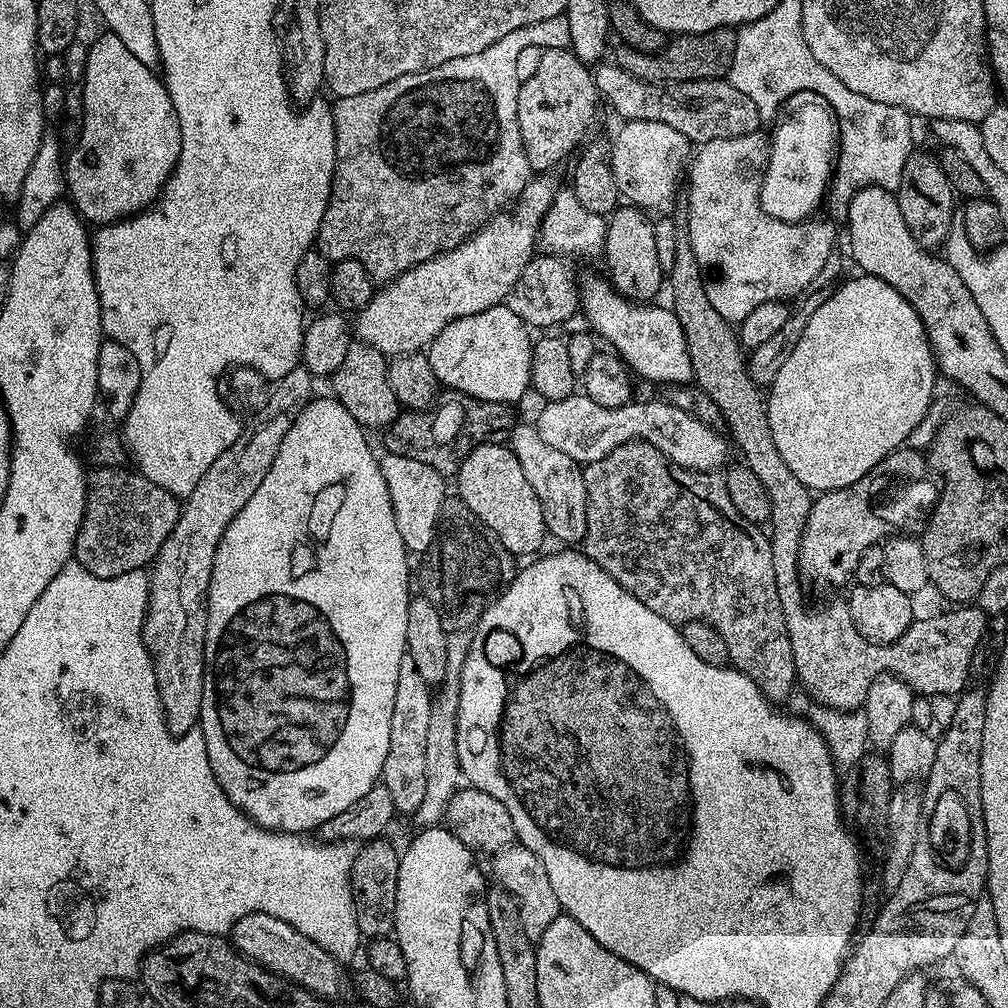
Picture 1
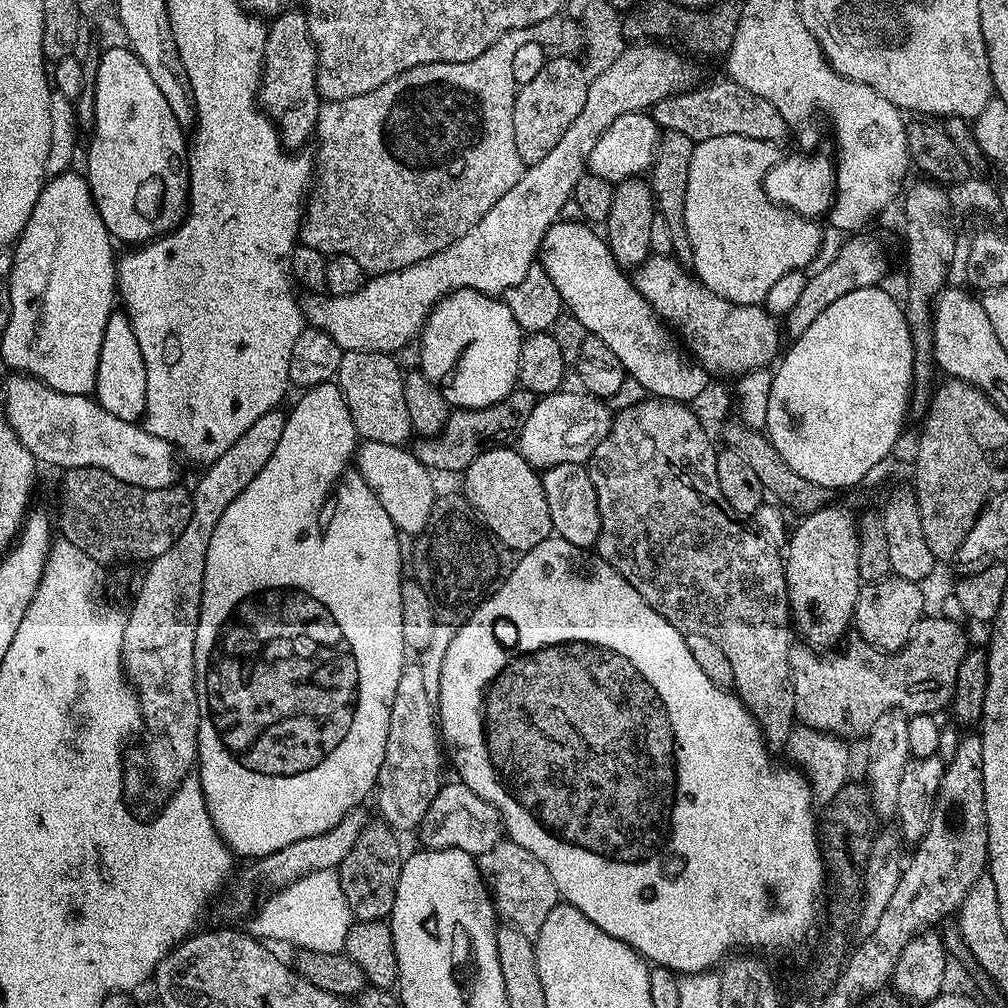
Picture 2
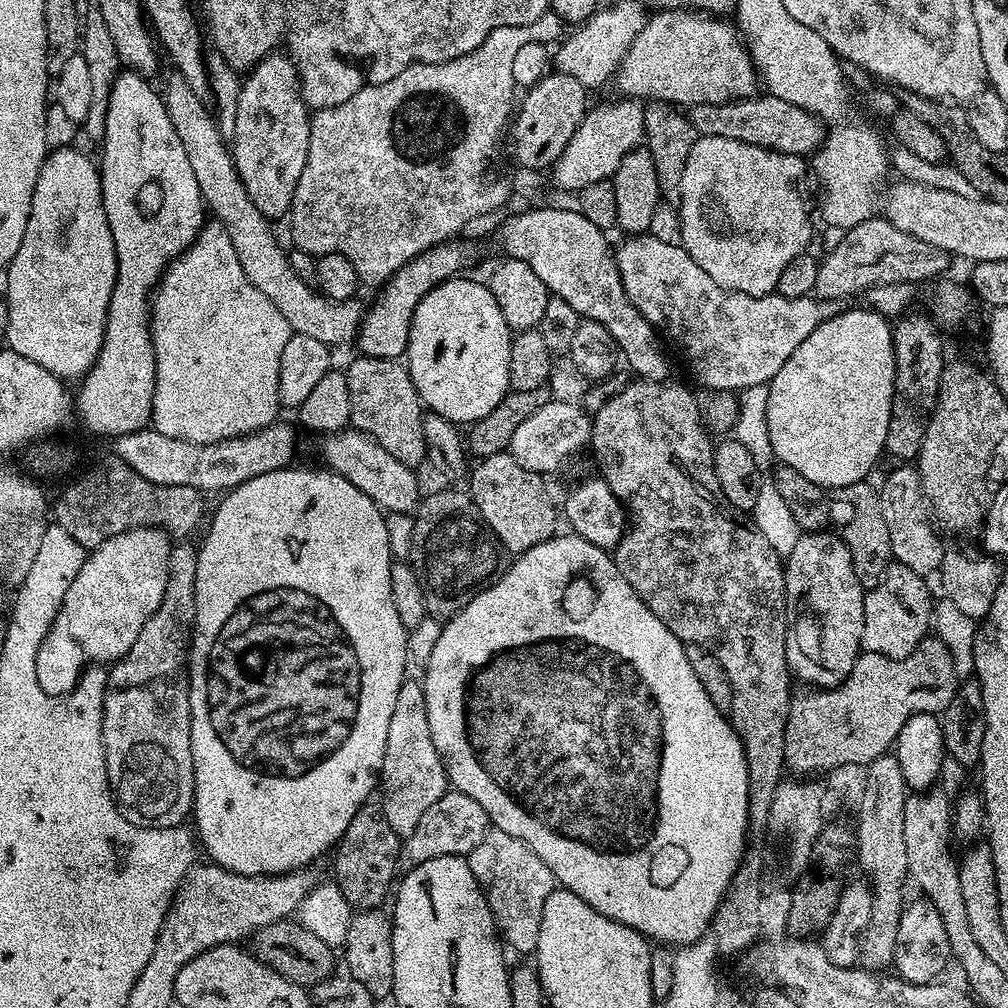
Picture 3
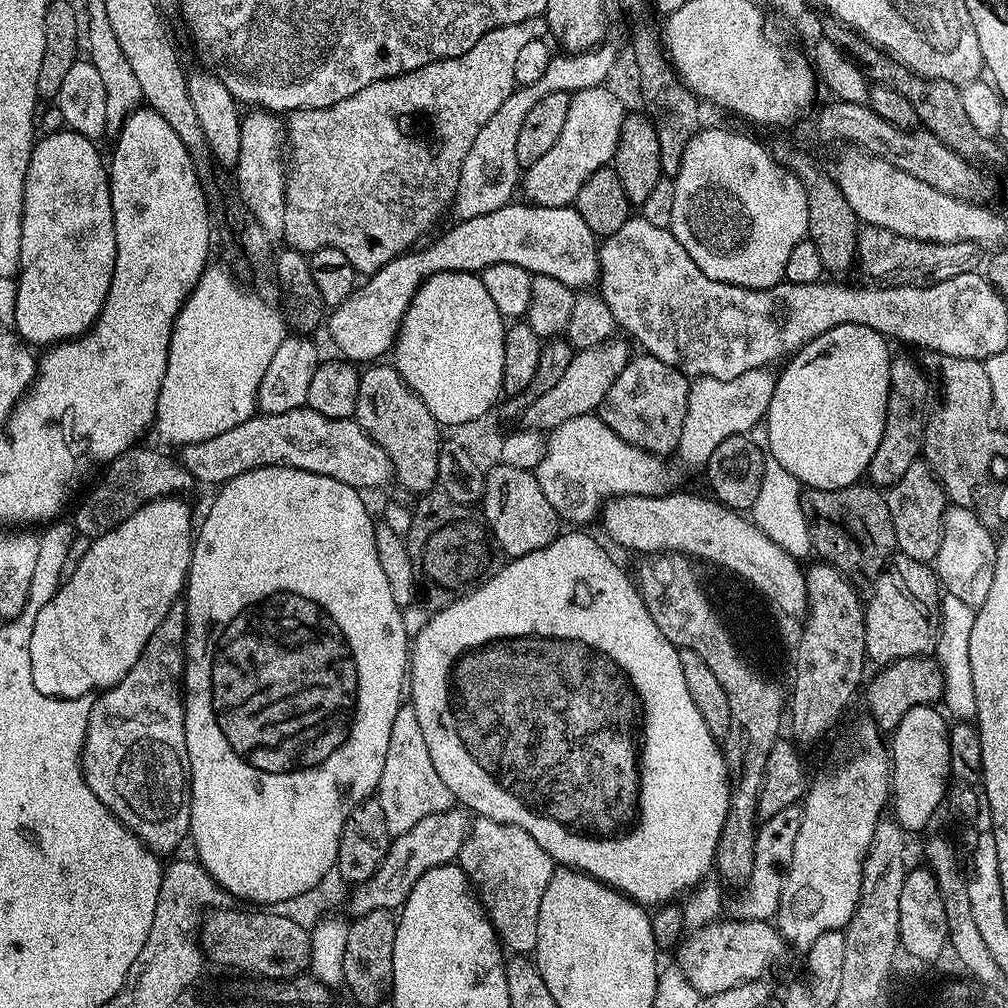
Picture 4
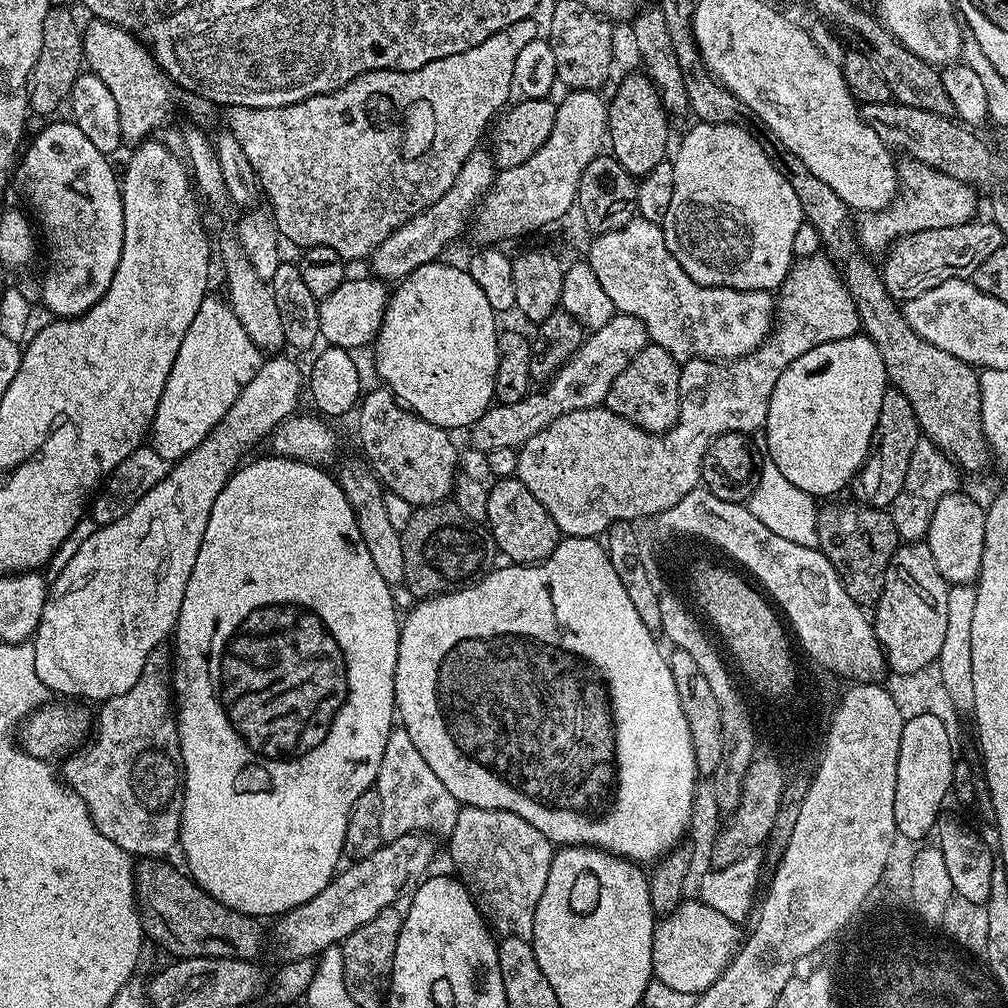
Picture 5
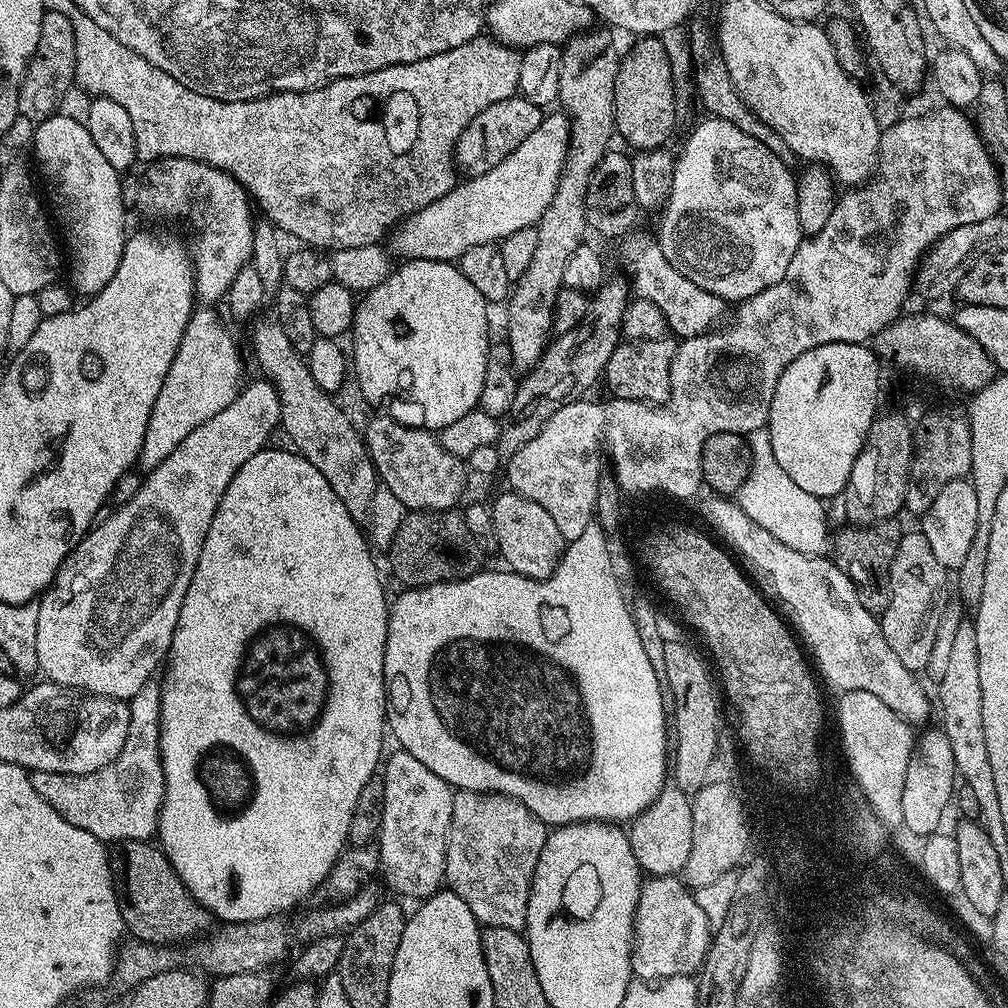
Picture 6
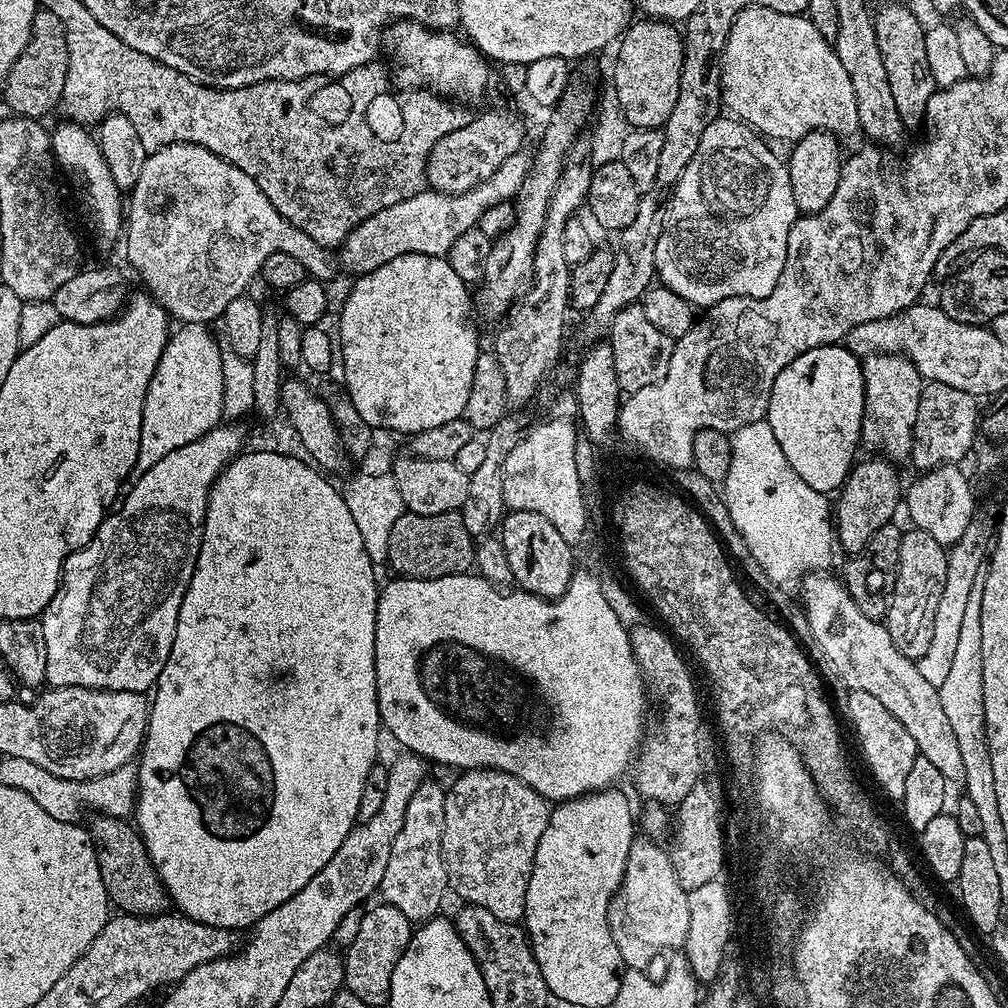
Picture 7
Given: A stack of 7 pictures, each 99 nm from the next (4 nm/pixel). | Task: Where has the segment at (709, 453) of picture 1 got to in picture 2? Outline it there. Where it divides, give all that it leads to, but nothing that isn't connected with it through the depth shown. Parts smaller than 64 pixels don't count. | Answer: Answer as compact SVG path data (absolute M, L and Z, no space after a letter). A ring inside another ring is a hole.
M583 390L576 392L551 392L536 401L530 410L530 419L522 426L518 441L518 451L526 462L537 470L553 468L559 464L584 464L594 454L594 450L606 438L612 425L613 409L608 409L599 396L589 396Z

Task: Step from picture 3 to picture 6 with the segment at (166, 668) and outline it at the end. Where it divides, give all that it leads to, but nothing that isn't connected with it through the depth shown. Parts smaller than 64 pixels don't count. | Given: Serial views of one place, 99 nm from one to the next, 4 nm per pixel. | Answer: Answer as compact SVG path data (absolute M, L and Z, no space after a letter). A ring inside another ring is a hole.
M150 682L146 686L142 686L142 690L138 690L138 694L132 697L128 709L130 710L130 730L128 731L126 744L122 746L122 754L118 754L118 758L114 758L114 762L102 766L102 770L94 770L90 774L31 773L34 790L38 790L40 797L50 806L54 806L54 810L58 810L58 814L62 814L62 818L66 818L66 822L70 822L76 828L86 830L86 834L94 834L94 838L105 842L119 842L121 840L151 841L157 835L160 826L160 811L164 805L164 771L162 770L162 758L160 757L160 684Z

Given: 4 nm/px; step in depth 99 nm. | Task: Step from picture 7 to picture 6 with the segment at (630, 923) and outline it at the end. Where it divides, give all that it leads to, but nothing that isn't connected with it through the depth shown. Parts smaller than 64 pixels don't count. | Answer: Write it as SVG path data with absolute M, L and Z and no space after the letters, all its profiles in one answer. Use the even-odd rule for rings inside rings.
M653 876L643 881L636 907L632 970L641 981L665 982L699 973L711 946L713 925L698 906L693 889L676 876Z

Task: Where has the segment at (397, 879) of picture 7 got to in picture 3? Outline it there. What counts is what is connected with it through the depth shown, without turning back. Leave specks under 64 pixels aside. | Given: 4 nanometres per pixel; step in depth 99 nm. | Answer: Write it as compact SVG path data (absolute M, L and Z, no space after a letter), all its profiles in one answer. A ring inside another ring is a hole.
M405 679L394 701L394 714L390 717L390 734L386 734L386 754L378 781L378 803L384 809L386 822L390 822L397 836L409 836L414 826L418 826L422 814L426 814L434 802L444 797L449 788L444 764L430 738L423 683L419 679Z

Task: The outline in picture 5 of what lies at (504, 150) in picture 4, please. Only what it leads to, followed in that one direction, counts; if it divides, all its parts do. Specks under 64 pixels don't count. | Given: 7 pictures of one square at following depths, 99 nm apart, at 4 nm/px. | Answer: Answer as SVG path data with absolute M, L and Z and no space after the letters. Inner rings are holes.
M477 148L473 151L455 178L454 185L437 203L432 203L425 211L415 215L409 222L403 223L394 234L390 234L390 238L386 238L386 242L382 242L373 250L370 257L371 275L383 282L399 282L418 266L435 263L457 234L463 228L465 231L469 216L492 187L497 171L495 161L485 149L483 151L482 148Z

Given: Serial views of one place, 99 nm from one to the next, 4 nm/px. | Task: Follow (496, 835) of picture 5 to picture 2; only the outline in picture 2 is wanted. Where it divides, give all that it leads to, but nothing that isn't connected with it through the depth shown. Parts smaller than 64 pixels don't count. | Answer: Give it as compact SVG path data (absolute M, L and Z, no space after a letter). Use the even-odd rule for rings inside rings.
M507 838L483 852L478 857L478 863L480 876L488 885L497 913L507 923L522 930L522 934L535 938L542 930L542 922L546 922L550 910L554 910L560 900L560 892L554 886L554 878L550 878L550 870L546 870L546 866L542 866L542 862L538 862L530 850Z

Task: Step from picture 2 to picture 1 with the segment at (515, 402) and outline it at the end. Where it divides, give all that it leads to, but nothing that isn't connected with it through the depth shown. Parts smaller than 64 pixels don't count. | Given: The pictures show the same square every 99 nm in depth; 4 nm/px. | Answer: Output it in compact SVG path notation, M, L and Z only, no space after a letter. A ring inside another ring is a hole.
M444 390L425 411L401 411L396 421L383 429L385 449L402 458L414 458L414 462L423 462L425 466L434 466L441 476L452 478L460 471L460 463L478 446L504 444L511 437L512 411L506 404Z

